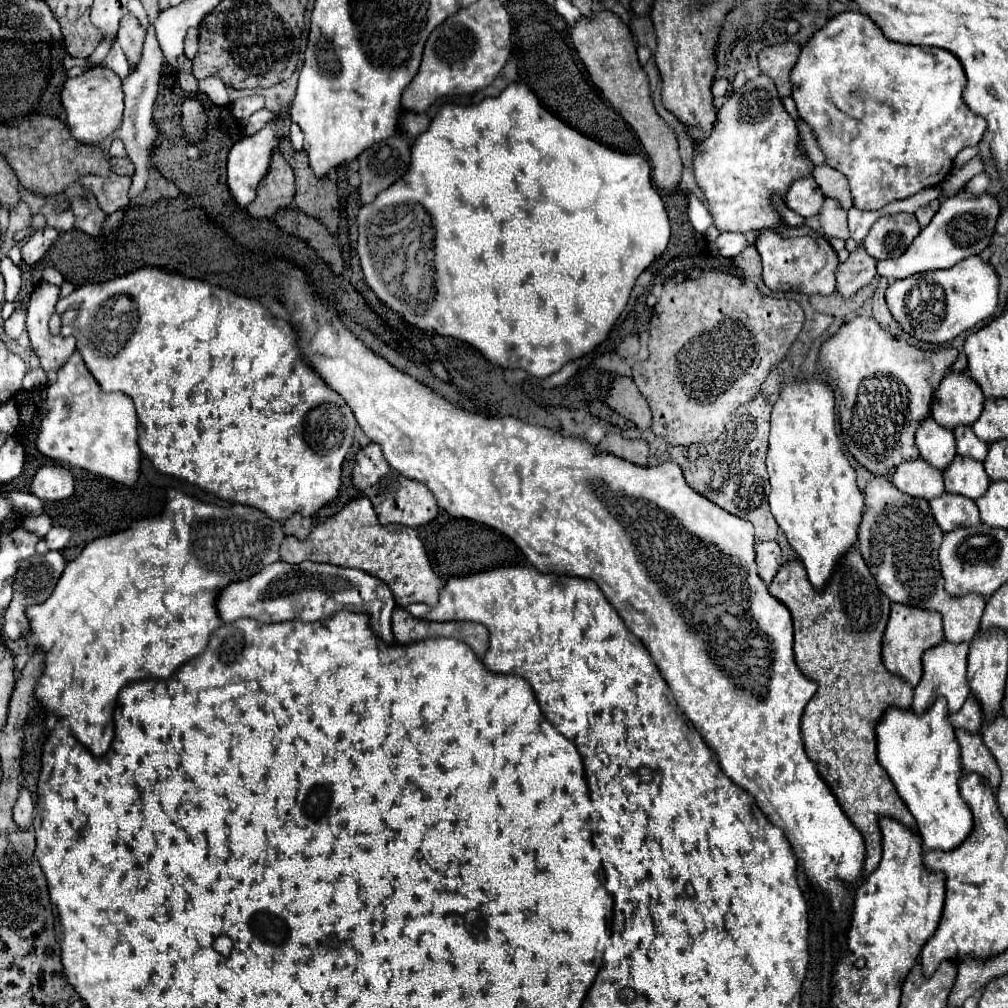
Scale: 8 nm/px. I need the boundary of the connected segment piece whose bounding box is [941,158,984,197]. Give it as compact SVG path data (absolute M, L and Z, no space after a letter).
M972 158L966 166L962 168L954 168L946 180L941 184L942 192L946 197L954 196L959 193L961 190L964 190L966 182L970 178L974 178L978 172L984 170L984 164L978 160L978 158Z

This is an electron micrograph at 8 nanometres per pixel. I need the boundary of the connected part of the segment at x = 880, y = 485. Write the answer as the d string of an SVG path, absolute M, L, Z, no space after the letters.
M886 476L872 478L864 496L866 506L858 532L858 550L880 592L884 592L892 602L940 612L944 620L944 640L952 644L970 644L978 632L978 622L986 602L982 596L952 598L944 592L944 578L938 564L938 548L944 534L934 522L928 502L898 492Z

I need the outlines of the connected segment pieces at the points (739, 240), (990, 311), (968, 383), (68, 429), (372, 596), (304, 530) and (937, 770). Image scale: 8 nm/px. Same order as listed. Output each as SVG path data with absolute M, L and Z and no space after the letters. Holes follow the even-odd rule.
M726 232L726 234L720 234L718 240L714 240L716 248L720 250L720 256L722 258L734 258L738 256L742 250L748 248L748 240L744 234L732 234L732 232Z
M970 256L954 264L954 268L922 272L892 282L886 290L886 304L900 328L912 338L930 344L946 344L978 322L994 316L998 304L998 276L980 256Z
M950 372L942 378L932 400L932 418L948 430L972 426L984 410L980 386L964 372Z
M78 350L58 368L56 382L46 386L46 414L38 428L36 448L54 458L114 482L132 486L138 480L138 420L132 400L122 392L102 392Z
M276 562L266 570L258 572L250 580L234 582L220 592L218 612L224 622L234 622L238 618L254 618L258 622L316 622L324 618L332 618L336 612L368 612L372 616L372 630L388 644L394 644L392 636L392 610L396 602L390 592L390 586L378 580L376 576L356 570L342 568L318 562L300 562L286 564ZM332 602L332 604L330 604Z
M294 514L284 522L284 532L292 534L292 536L296 536L300 540L304 540L310 534L310 528L312 528L312 520L302 516L302 514Z
M946 700L934 702L930 710L916 716L912 710L888 708L882 724L876 726L878 762L892 778L900 798L916 818L922 836L922 850L954 850L974 828L972 814L960 796L960 756L954 730L948 724Z

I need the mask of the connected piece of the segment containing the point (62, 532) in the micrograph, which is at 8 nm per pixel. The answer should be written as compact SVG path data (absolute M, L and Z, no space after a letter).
M54 526L48 534L46 534L46 544L48 544L48 548L56 548L56 550L62 550L66 544L68 544L68 540L70 540L70 528L66 528L66 526Z

